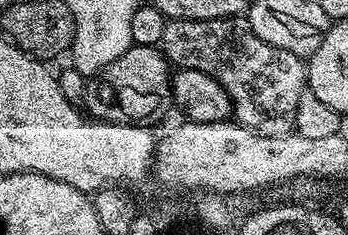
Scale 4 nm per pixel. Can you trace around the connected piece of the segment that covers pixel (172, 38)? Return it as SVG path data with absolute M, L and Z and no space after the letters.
M241 17L166 20L159 48L170 66L211 75L227 91L237 124L264 137L294 132L295 107L299 107L299 95L307 91L306 62L291 51L263 43L251 31L248 20Z

